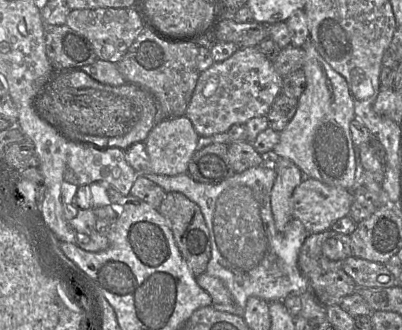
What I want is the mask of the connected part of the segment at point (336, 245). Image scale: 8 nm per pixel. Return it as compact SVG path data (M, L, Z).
M332 229L309 234L298 255L298 267L309 279L342 267L344 260L352 256L350 235Z

